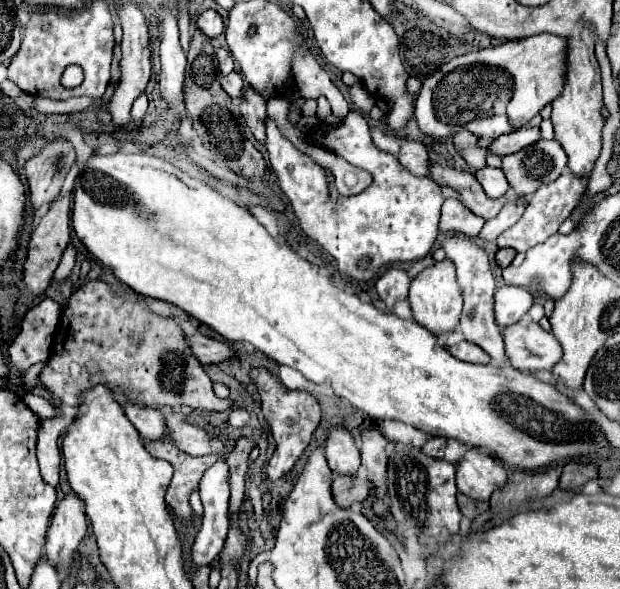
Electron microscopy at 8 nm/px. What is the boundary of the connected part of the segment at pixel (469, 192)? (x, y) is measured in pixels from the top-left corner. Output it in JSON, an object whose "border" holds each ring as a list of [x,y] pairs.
{"border":[[[429,161],[429,175],[435,183],[451,187],[453,191],[457,191],[463,205],[483,219],[493,219],[501,211],[505,201],[511,199],[509,195],[503,195],[499,199],[487,199],[483,187],[479,185],[479,181],[471,173],[455,171],[455,169],[443,167],[439,163]]]}

